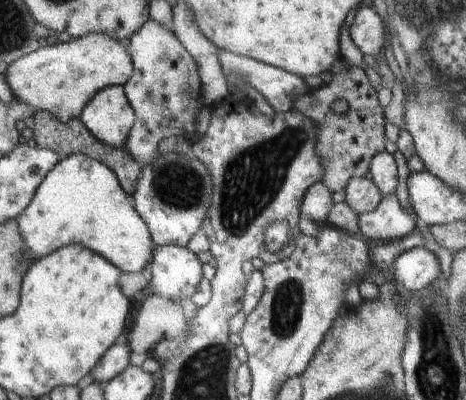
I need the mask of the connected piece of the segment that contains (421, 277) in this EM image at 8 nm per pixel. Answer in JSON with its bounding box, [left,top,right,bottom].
[392,247,442,290]

